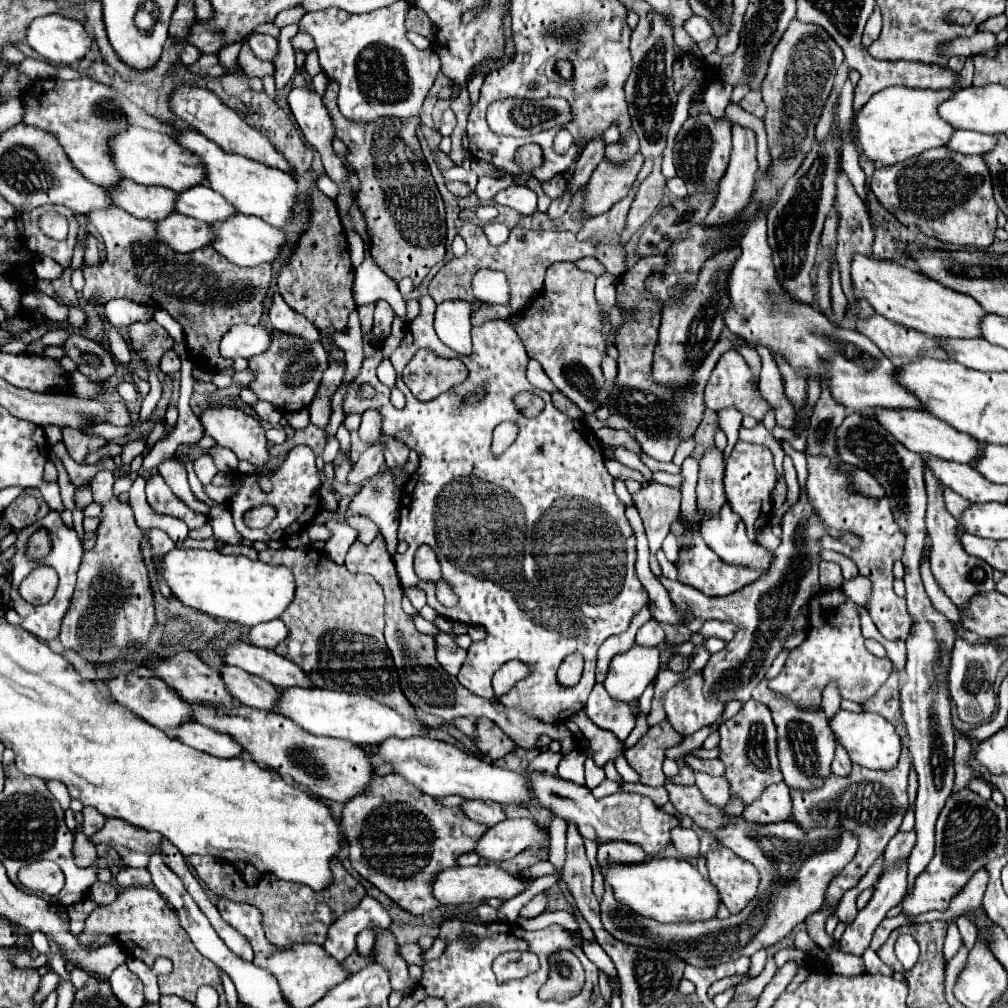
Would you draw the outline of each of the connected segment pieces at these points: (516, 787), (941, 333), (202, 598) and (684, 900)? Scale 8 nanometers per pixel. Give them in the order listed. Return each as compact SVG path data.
M389 737L389 741L373 745L371 755L383 757L383 761L393 767L393 773L405 777L409 785L417 785L417 789L421 789L431 797L461 795L467 799L489 799L495 803L515 803L515 805L527 805L527 801L531 799L529 783L523 775L485 763L477 755L465 753L457 745L449 745L437 739L409 737L401 741L397 737Z
M853 255L853 287L871 303L871 307L903 327L921 331L929 337L979 337L979 319L987 313L973 297L957 293L937 281L899 263L885 263L871 255Z
M173 547L167 555L157 559L157 573L183 605L245 627L277 619L291 603L295 591L293 573L287 567L251 561L243 555L223 555L215 549Z
M649 859L643 863L597 863L607 885L611 885L617 903L633 909L637 915L651 917L659 923L683 923L683 921L705 921L715 917L721 901L717 889L701 877L695 865L687 859Z

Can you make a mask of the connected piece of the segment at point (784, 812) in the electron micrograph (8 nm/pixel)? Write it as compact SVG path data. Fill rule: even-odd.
M781 781L781 783L769 785L769 789L765 789L757 801L745 807L743 817L745 821L759 821L759 825L767 825L767 823L791 819L791 809L793 809L791 791Z

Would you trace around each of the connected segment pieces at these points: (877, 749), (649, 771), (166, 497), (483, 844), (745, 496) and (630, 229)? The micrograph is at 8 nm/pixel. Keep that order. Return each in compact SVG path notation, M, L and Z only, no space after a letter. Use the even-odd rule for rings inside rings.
M839 709L835 717L829 721L829 729L835 737L835 741L847 749L853 763L867 767L867 769L893 769L897 765L899 753L901 753L901 739L895 731L895 727L881 715L875 713L851 713Z
M663 721L659 725L653 725L631 749L627 749L625 759L641 775L643 785L659 787L665 781L665 775L661 769L665 751L679 745L681 741L683 741L683 735L677 733L669 725L669 721Z
M151 475L145 491L147 491L149 505L157 513L179 517L187 523L189 529L199 529L201 525L205 525L205 517L201 513L195 513L193 509L189 509L181 499L177 499L161 475Z
M505 819L489 827L477 841L475 851L487 861L513 859L517 853L545 841L545 831L531 819Z
M737 441L733 453L727 461L725 469L725 491L731 505L735 505L735 513L745 519L749 539L755 539L755 533L769 523L772 516L771 491L777 483L777 472L773 455L765 445L751 445L745 441Z
M657 157L655 165L653 165L653 173L641 183L641 187L635 195L635 201L627 213L627 223L621 233L621 245L625 245L633 237L633 233L653 215L653 211L657 209L657 205L663 199L665 185L667 185L667 179L661 173L661 157Z

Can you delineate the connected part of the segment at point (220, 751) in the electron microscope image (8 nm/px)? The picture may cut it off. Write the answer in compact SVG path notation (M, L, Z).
M185 721L185 725L179 725L177 729L169 731L169 735L177 737L181 743L185 743L197 751L203 751L203 753L209 753L215 757L223 757L223 759L231 759L231 757L237 757L243 753L241 745L235 743L229 735L207 729L195 721Z

